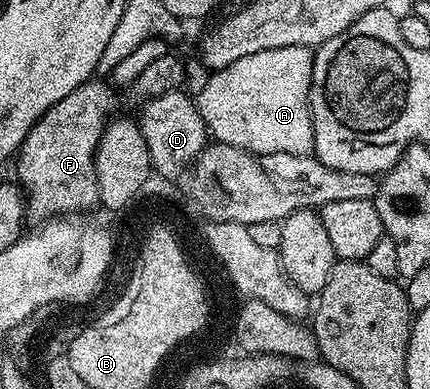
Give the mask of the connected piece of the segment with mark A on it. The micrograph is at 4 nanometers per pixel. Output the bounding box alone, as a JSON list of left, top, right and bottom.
[196,46,314,155]

